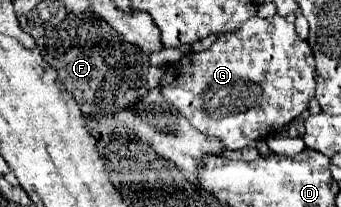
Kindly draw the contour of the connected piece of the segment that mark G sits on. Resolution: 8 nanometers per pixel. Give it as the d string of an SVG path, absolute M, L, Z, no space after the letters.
M253 16L241 30L219 36L209 50L167 66L159 90L199 132L219 138L227 150L241 150L301 116L315 96L315 58L283 16Z

